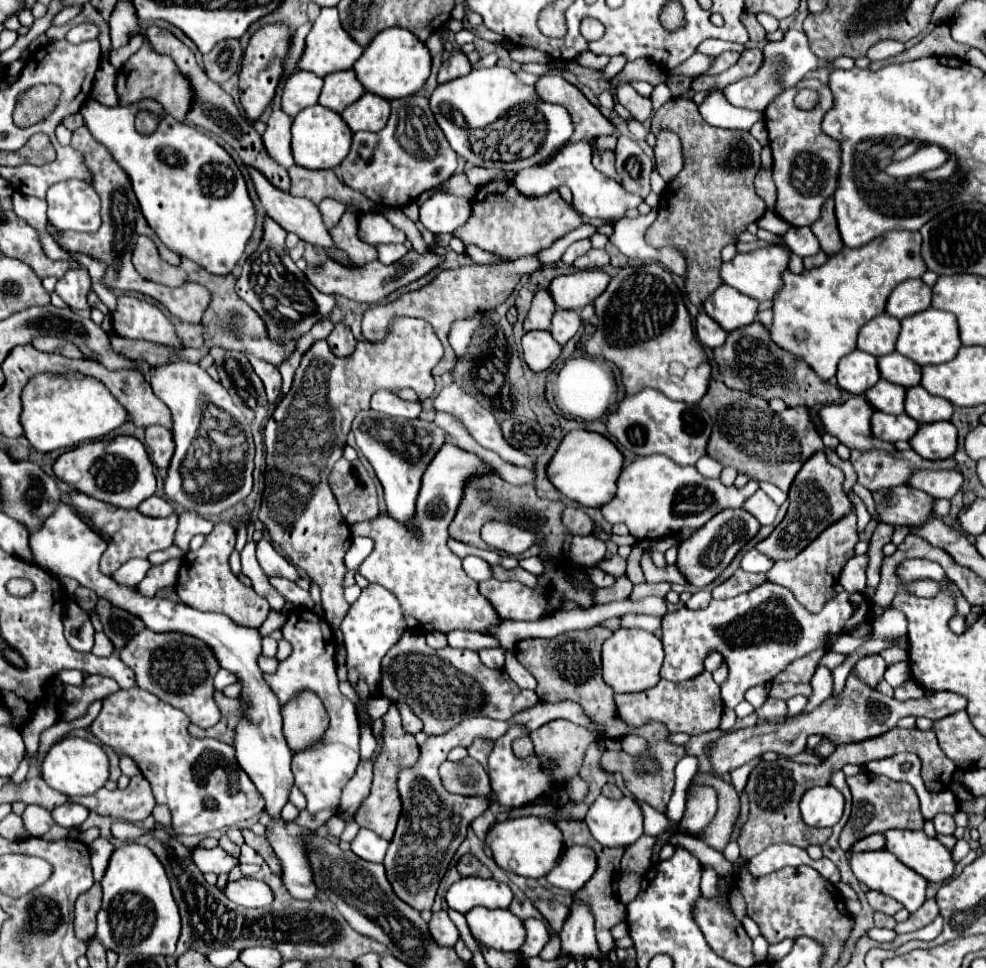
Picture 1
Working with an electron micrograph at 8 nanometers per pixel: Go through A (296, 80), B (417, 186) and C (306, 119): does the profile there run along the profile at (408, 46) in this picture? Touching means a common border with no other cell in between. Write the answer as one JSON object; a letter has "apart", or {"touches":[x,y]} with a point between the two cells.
{"A":"apart","B":{"touches":[403,96]},"C":"apart"}

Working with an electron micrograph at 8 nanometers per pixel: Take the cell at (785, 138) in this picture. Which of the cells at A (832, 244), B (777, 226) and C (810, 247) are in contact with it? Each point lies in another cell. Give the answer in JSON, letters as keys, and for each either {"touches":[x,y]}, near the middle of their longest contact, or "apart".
{"A":{"touches":[820,209]},"B":{"touches":[782,218]},"C":{"touches":[800,226]}}

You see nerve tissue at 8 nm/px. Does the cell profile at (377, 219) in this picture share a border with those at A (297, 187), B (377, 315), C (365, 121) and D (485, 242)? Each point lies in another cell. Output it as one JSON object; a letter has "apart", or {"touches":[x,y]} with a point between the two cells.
{"A":{"touches":[368,211]},"B":"apart","C":"apart","D":"apart"}

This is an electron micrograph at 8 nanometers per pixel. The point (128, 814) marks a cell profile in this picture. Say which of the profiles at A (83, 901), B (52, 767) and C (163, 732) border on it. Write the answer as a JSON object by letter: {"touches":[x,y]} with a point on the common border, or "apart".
{"A":"apart","B":{"touches":[87,795]},"C":{"touches":[150,787]}}

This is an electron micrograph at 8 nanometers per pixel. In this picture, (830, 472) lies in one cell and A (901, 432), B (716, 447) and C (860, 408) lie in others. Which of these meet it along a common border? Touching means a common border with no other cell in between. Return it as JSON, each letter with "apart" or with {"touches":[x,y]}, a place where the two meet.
{"A":"apart","B":{"touches":[801,467]},"C":"apart"}

